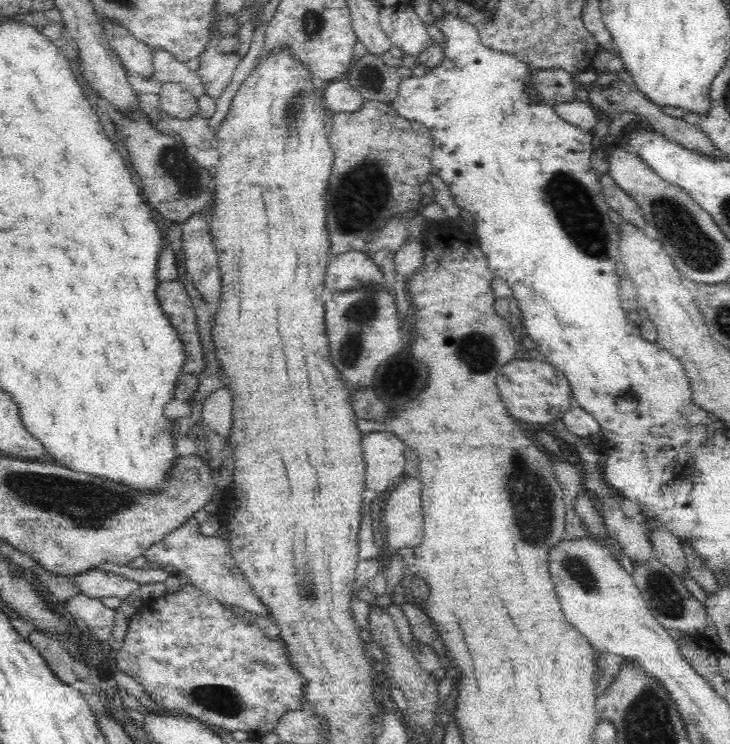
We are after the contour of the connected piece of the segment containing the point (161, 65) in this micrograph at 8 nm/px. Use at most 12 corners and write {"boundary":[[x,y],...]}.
{"boundary":[[153,50],[153,77],[180,83],[196,99],[206,94],[197,71],[172,53]]}

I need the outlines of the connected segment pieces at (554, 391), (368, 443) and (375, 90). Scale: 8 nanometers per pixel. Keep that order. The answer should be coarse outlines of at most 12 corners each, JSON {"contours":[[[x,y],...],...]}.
{"contours":[[[538,355],[498,370],[500,398],[524,422],[553,424],[568,379]],[[392,432],[362,438],[365,488],[378,493],[404,472],[406,445]],[[380,57],[351,60],[344,79],[365,100],[389,105],[401,81]]]}

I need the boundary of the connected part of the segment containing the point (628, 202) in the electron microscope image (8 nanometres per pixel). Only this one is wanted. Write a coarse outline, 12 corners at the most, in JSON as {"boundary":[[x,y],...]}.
{"boundary":[[608,173],[600,185],[606,204],[626,223],[643,231],[646,222],[632,200]]}

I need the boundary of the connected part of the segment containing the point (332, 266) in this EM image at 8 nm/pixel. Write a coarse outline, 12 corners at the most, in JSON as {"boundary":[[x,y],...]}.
{"boundary":[[367,253],[329,261],[324,286],[339,293],[384,285]]}

